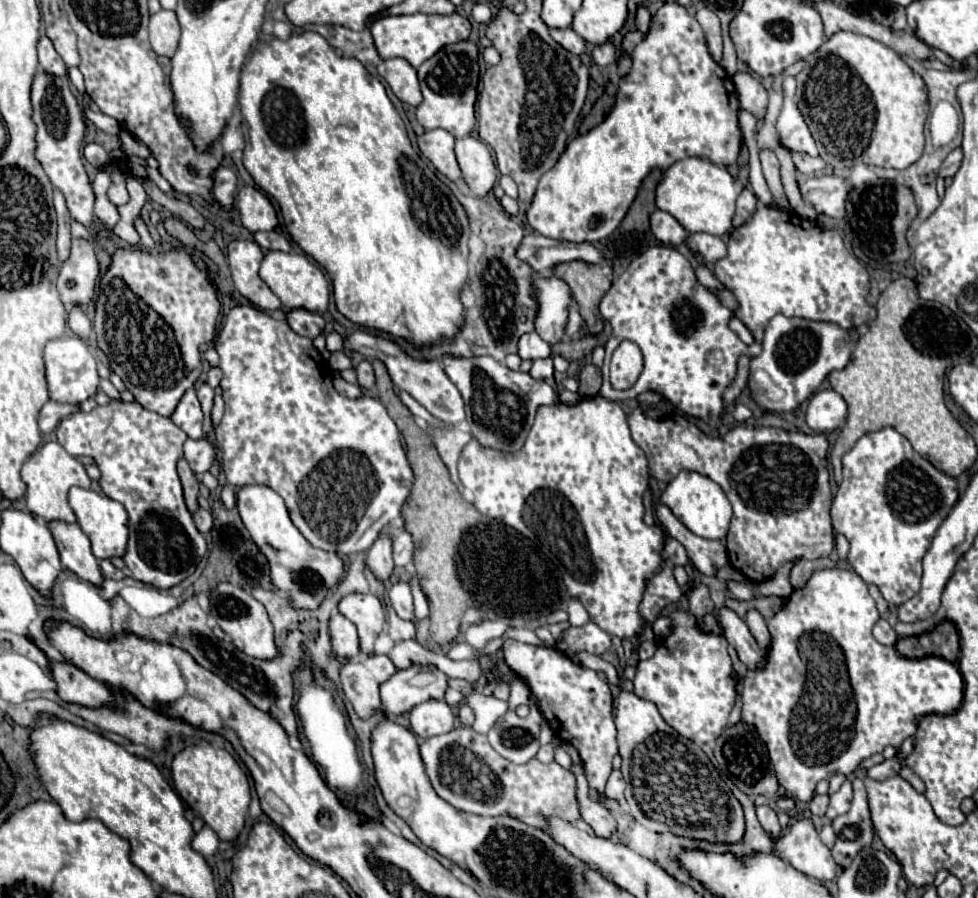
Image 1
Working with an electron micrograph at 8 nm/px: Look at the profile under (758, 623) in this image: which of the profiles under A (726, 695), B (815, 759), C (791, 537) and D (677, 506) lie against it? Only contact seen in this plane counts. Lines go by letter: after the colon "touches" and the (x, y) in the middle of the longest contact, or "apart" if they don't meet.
A: apart
B: touches (769, 636)
C: apart
D: apart

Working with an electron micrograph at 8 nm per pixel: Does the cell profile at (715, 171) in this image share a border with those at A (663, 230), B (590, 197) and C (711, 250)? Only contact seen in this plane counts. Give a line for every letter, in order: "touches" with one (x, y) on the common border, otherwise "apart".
A: touches (675, 218)
B: touches (696, 157)
C: touches (707, 233)

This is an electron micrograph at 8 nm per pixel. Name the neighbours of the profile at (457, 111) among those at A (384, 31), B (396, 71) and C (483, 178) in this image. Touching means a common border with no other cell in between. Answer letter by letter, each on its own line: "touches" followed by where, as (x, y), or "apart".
A: touches (440, 49)
B: touches (419, 88)
C: touches (464, 136)

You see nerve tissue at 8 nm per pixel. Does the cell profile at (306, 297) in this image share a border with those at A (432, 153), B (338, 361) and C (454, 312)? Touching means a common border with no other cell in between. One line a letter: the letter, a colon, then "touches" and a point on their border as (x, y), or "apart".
A: apart
B: apart
C: touches (321, 268)

